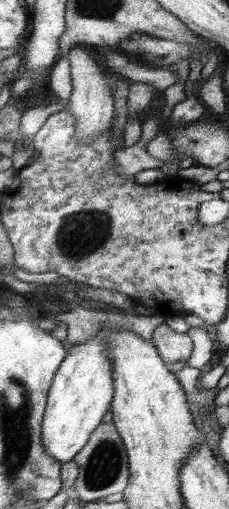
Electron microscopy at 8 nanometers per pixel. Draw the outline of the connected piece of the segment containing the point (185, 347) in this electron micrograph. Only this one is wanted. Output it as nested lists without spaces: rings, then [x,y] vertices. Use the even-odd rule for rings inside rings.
[[[164,323],[154,329],[151,343],[159,358],[167,365],[186,361],[193,349],[193,344],[186,333],[176,333]]]

